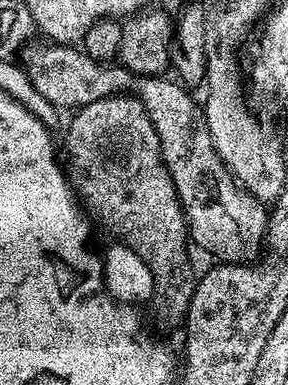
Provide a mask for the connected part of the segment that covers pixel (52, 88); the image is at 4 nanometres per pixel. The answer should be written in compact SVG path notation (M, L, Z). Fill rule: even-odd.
M30 44L25 47L23 69L33 87L52 106L80 108L94 103L95 100L124 93L140 100L155 125L161 155L187 215L192 243L215 256L216 261L242 261L247 252L246 248L241 246L243 224L247 216L253 215L259 206L255 197L235 181L234 175L218 156L205 121L204 109L198 101L196 103L191 98L192 93L178 81L171 82L165 76L143 77L133 74L120 64L92 60L73 44L37 45ZM195 152L199 152L199 166L193 164ZM215 195L217 204L211 204L210 200Z

